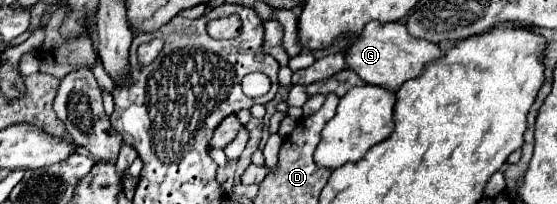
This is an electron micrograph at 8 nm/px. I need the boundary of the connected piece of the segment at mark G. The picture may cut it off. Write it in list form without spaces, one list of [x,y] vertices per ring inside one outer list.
[[[370,21],[362,29],[360,35],[354,35],[350,39],[350,45],[346,47],[346,65],[356,71],[366,83],[380,85],[386,89],[398,89],[406,79],[418,77],[422,67],[428,61],[434,61],[440,57],[440,47],[412,37],[406,27],[398,21],[382,25],[380,21]]]

